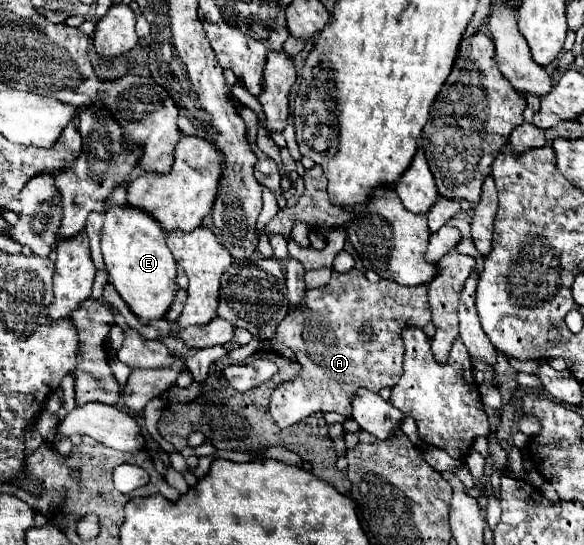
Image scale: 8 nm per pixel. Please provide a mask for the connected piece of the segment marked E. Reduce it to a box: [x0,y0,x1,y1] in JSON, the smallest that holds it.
[101,207,177,323]

